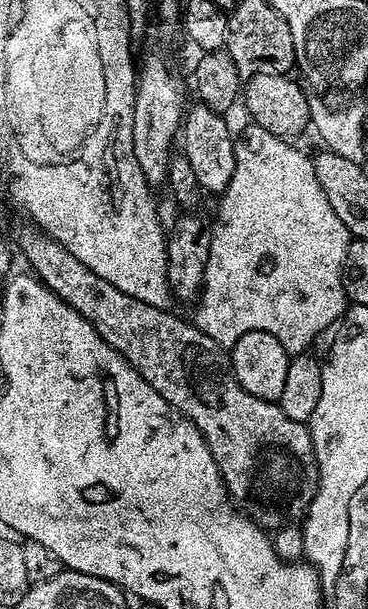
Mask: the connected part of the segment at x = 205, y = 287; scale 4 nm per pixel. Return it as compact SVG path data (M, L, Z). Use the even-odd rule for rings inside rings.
M250 123L247 126L247 129L242 134L240 132L237 134L234 142L236 171L232 171L232 183L220 195L219 201L222 202L218 205L218 222L212 225L210 258L208 259L208 267L206 268L206 282L202 284L200 304L197 306L199 309L196 324L198 328L210 334L210 337L216 339L216 343L223 347L233 347L236 339L240 339L240 335L248 335L248 331L268 331L272 335L276 335L276 339L280 339L280 343L286 348L287 353L302 355L309 350L306 348L342 313L342 305L344 306L342 260L352 238L350 232L344 227L344 223L340 223L340 219L336 215L332 203L328 203L328 199L316 179L313 160L309 156L305 157L294 146L297 144L272 135L268 131L264 131L264 127L260 127L259 125Z

